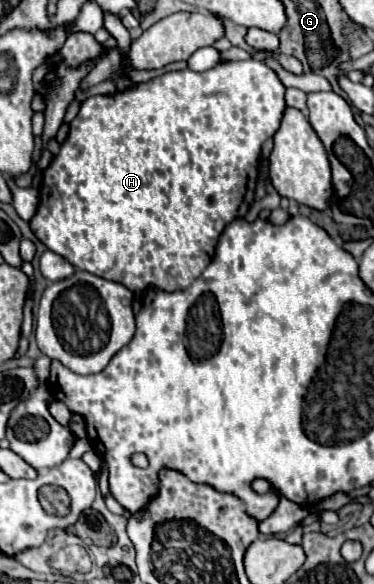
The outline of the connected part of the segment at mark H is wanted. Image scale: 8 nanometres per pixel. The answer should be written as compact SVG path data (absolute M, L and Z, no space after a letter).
M247 59L247 61L221 61L213 69L197 73L191 69L171 71L161 77L155 77L147 83L139 83L135 89L115 93L113 97L87 97L81 103L77 117L69 125L69 137L61 145L59 155L53 157L49 169L43 173L43 183L39 191L39 209L31 219L31 229L39 241L47 245L47 249L63 255L69 263L77 269L89 271L97 277L117 281L125 285L129 291L141 291L145 287L157 287L163 291L181 291L187 289L211 263L217 239L227 223L237 217L245 217L249 207L253 205L255 183L259 177L259 159L261 159L261 145L277 133L281 125L281 115L285 113L285 85L281 83L279 75L261 61Z

